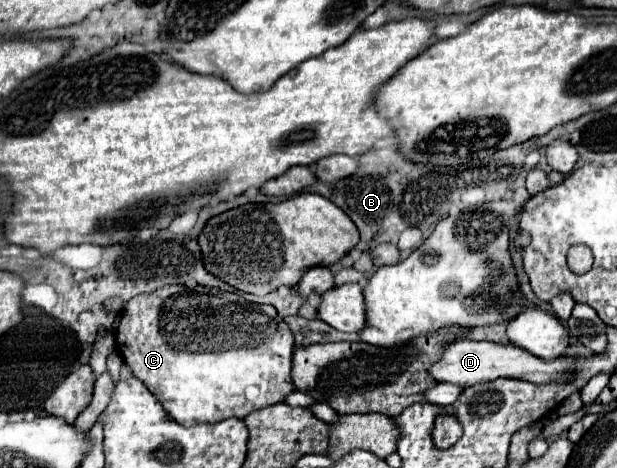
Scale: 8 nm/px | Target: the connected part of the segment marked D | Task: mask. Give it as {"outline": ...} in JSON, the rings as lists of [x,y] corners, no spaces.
{"outline":[[[458,340],[444,348],[440,360],[428,368],[428,374],[440,384],[454,384],[460,388],[468,388],[472,384],[484,384],[496,378],[520,378],[520,380],[528,380],[534,384],[544,384],[544,382],[564,380],[568,372],[572,370],[572,360],[574,358],[564,356],[554,362],[544,362],[512,344],[504,346],[504,344],[494,344],[494,342]]]}

